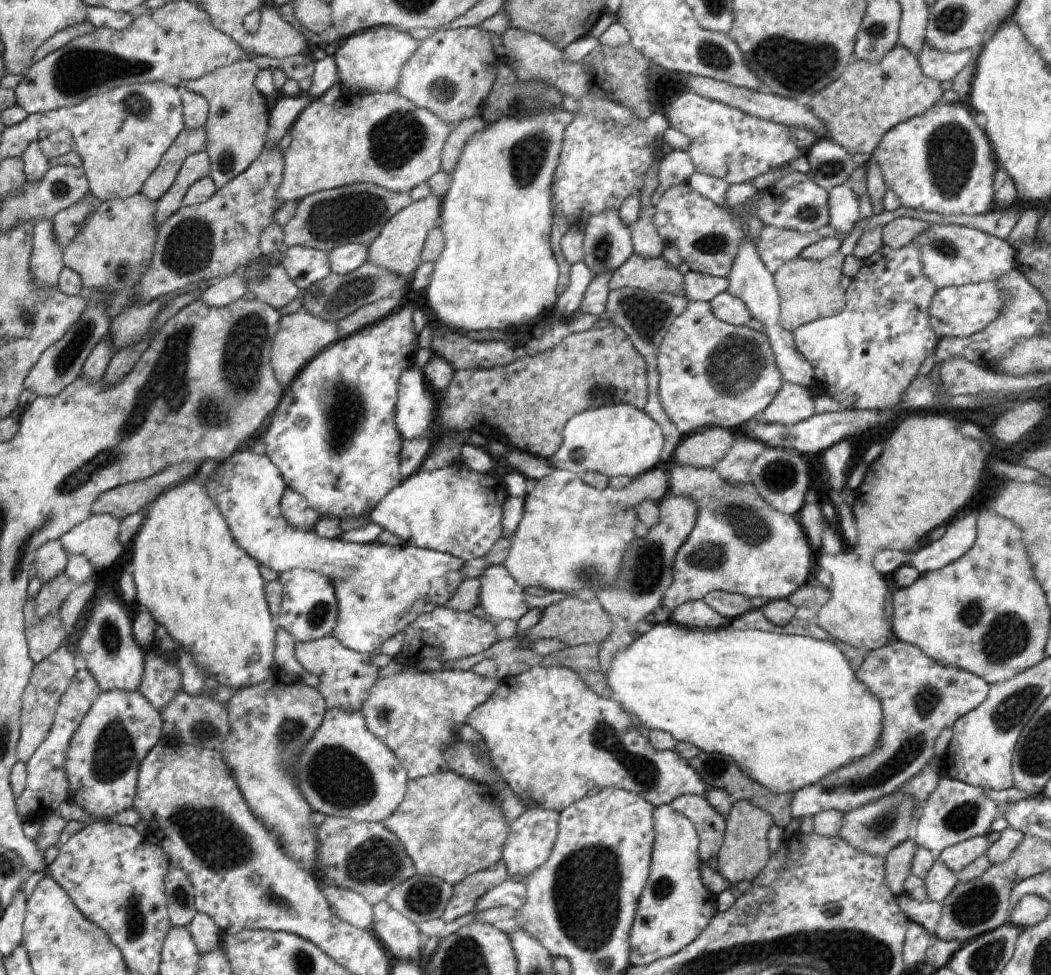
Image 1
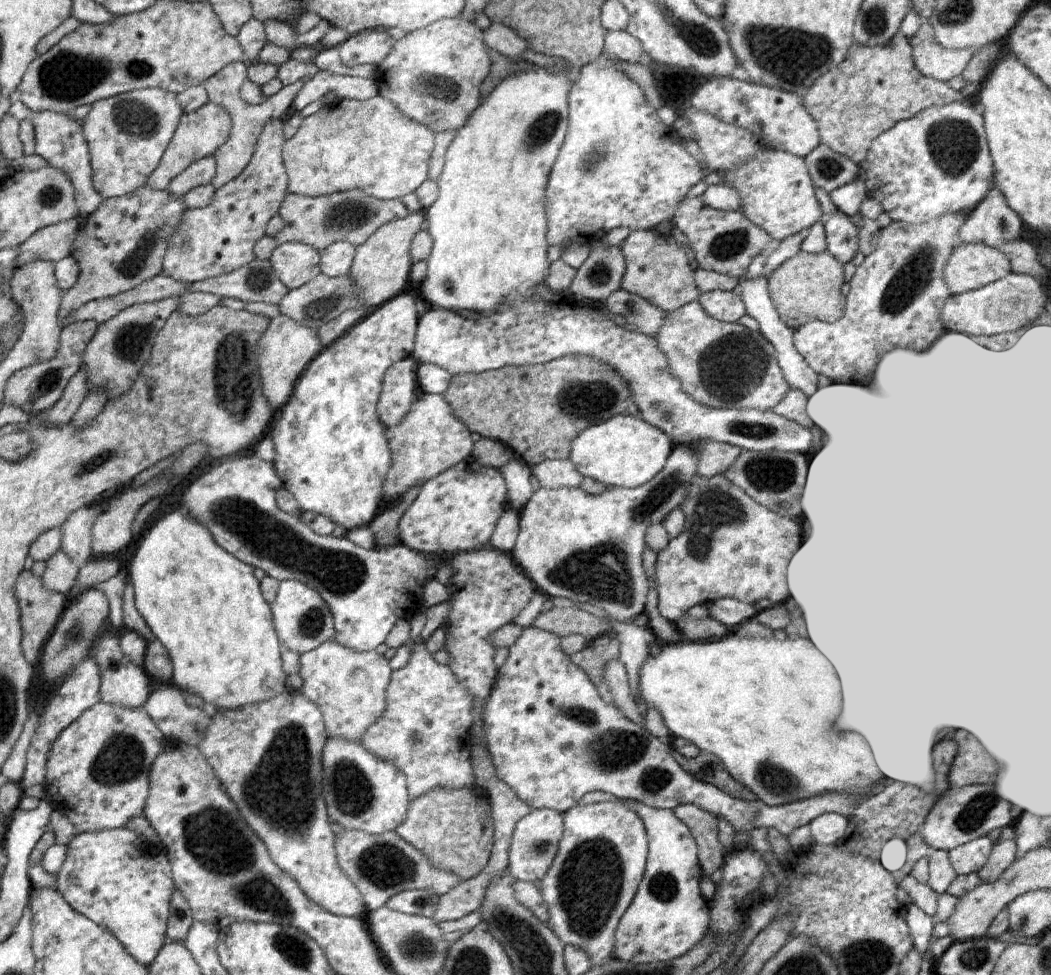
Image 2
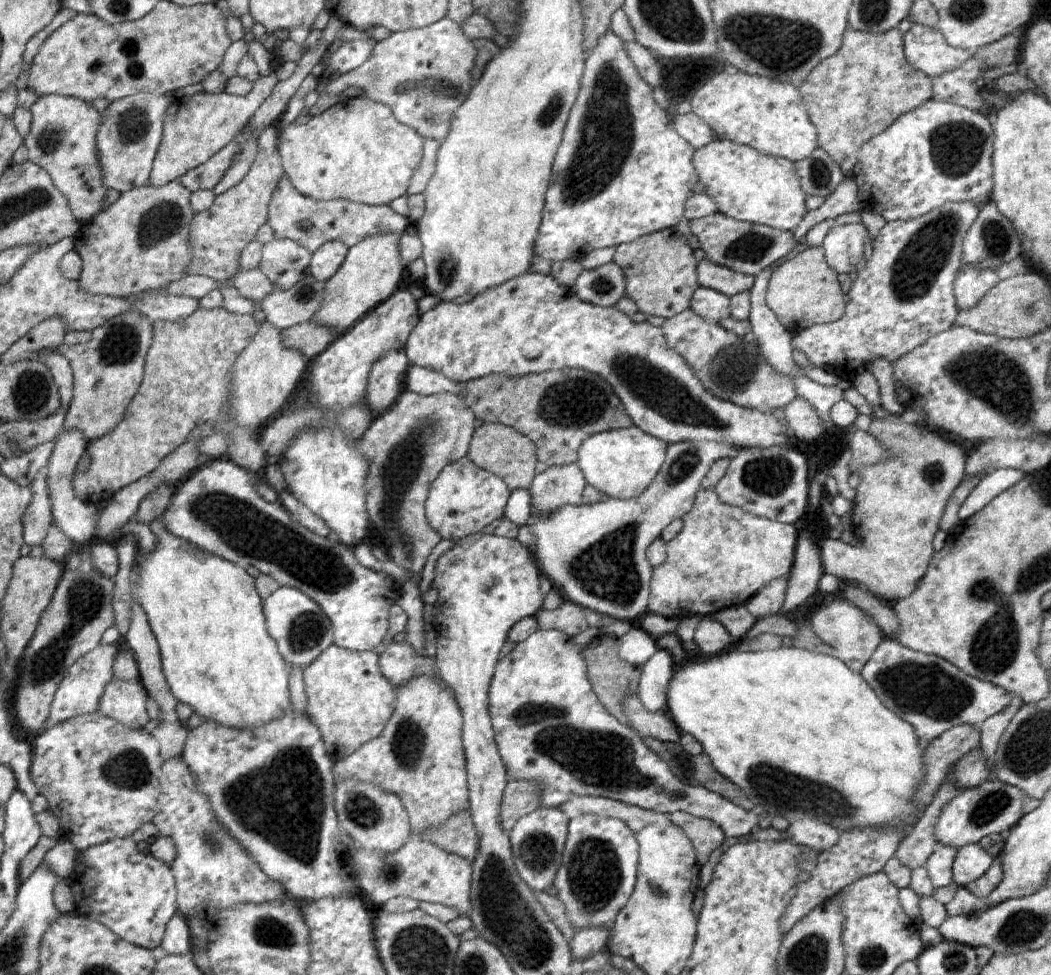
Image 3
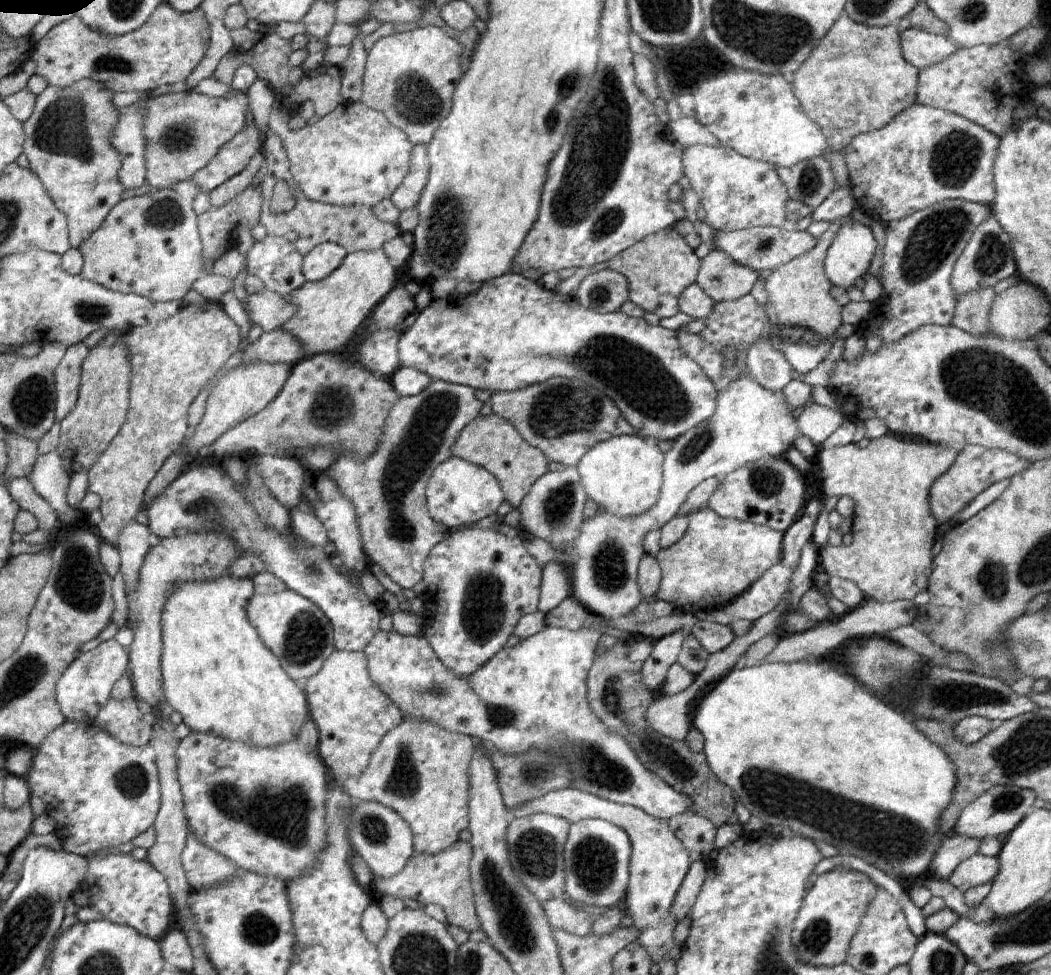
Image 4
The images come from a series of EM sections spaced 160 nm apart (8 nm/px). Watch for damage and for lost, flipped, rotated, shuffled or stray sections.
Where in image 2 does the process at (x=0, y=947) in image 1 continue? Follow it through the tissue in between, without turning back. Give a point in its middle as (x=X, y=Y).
(x=27, y=827)

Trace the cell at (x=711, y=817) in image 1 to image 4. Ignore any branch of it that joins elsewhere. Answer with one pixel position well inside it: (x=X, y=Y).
(x=699, y=834)

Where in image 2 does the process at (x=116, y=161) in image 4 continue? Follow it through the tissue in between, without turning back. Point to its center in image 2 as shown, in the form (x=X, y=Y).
(x=60, y=141)

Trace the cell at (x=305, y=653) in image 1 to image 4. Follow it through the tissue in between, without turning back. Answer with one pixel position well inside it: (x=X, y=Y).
(x=353, y=715)

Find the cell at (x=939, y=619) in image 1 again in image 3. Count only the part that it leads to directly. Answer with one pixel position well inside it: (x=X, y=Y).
(x=979, y=607)

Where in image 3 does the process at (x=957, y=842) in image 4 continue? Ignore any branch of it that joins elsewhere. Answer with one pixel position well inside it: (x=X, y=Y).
(x=939, y=868)

